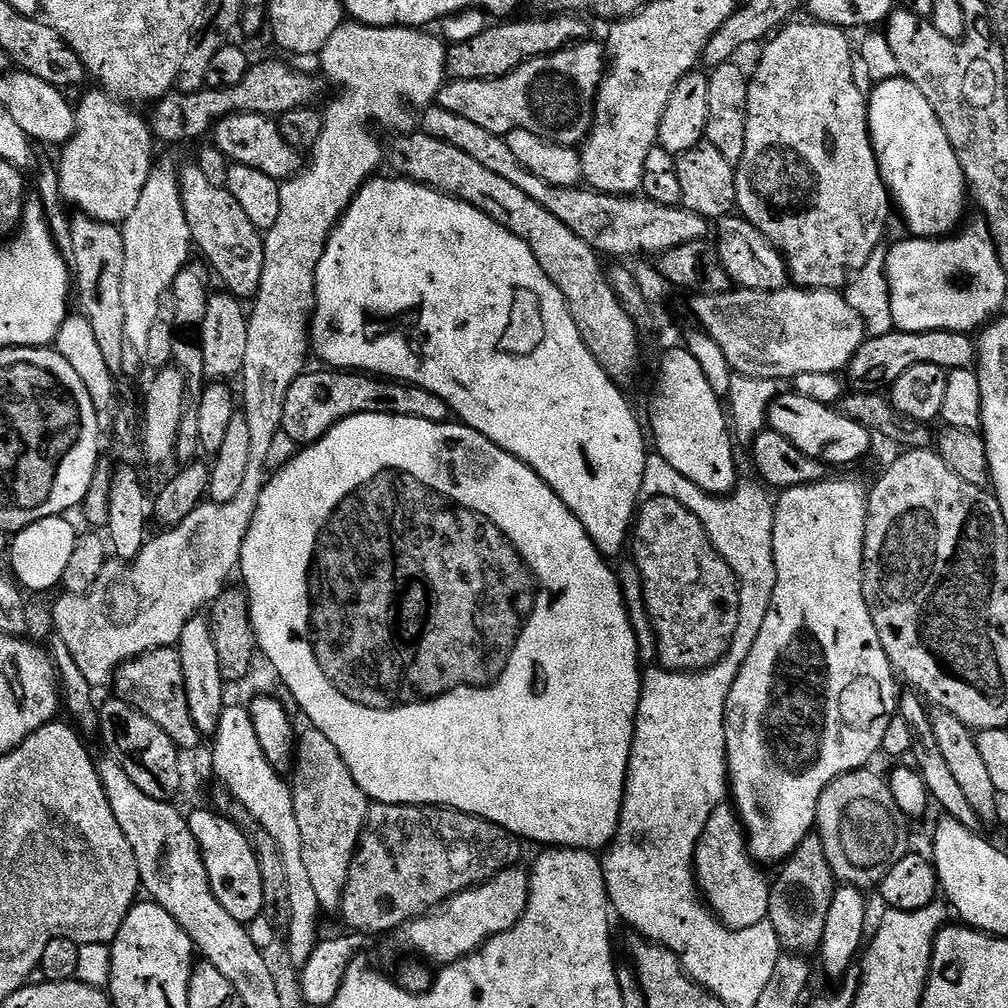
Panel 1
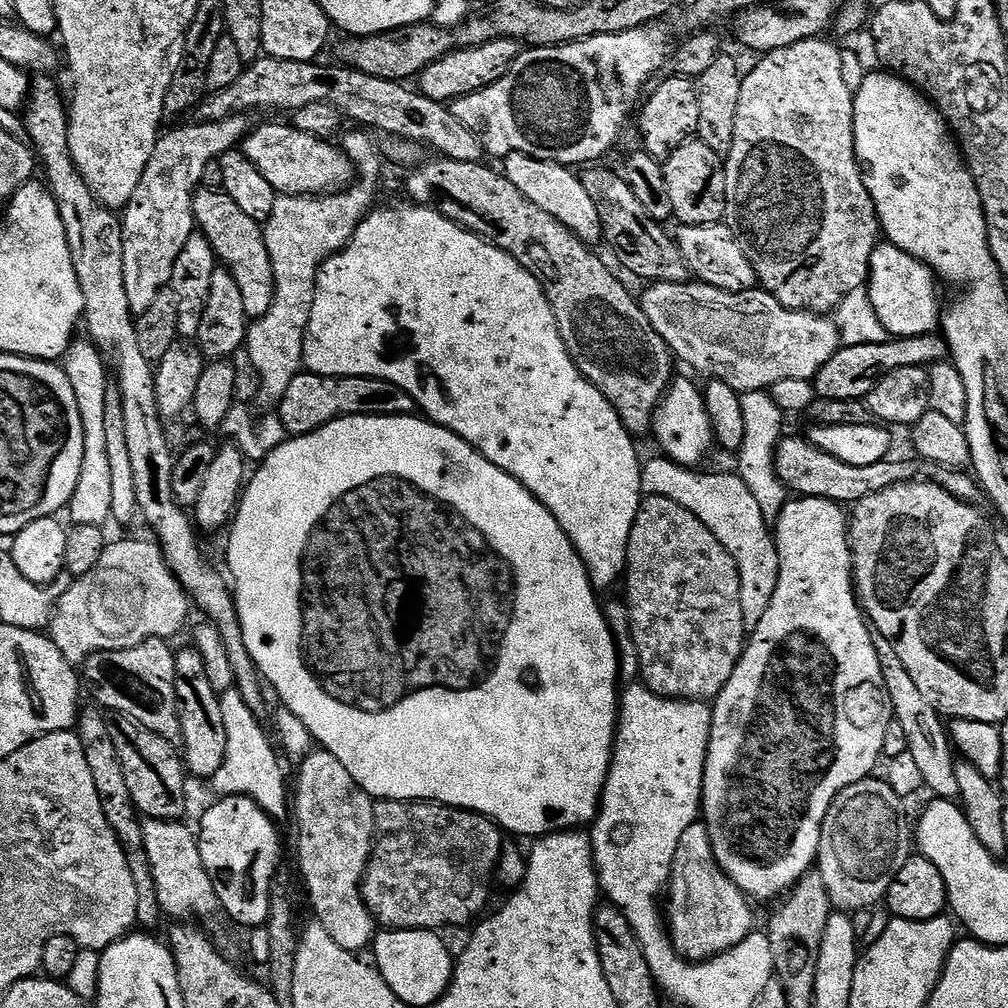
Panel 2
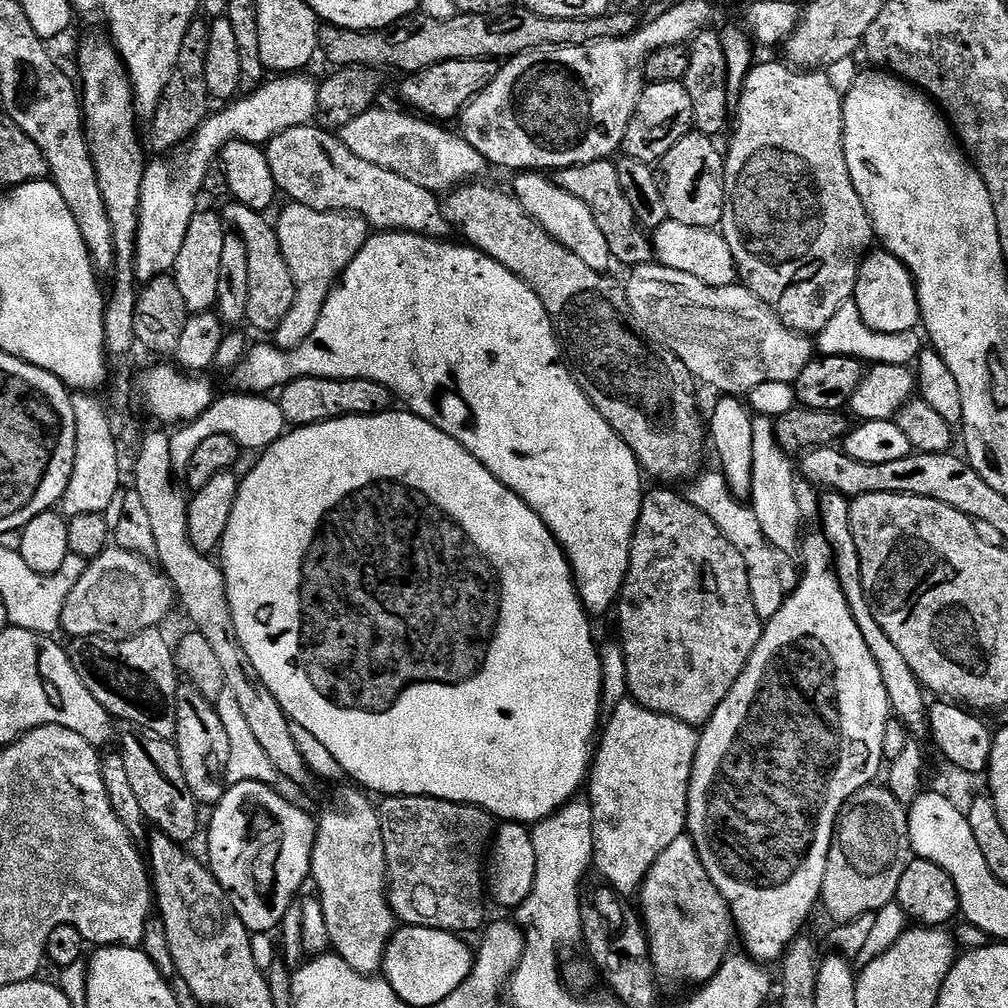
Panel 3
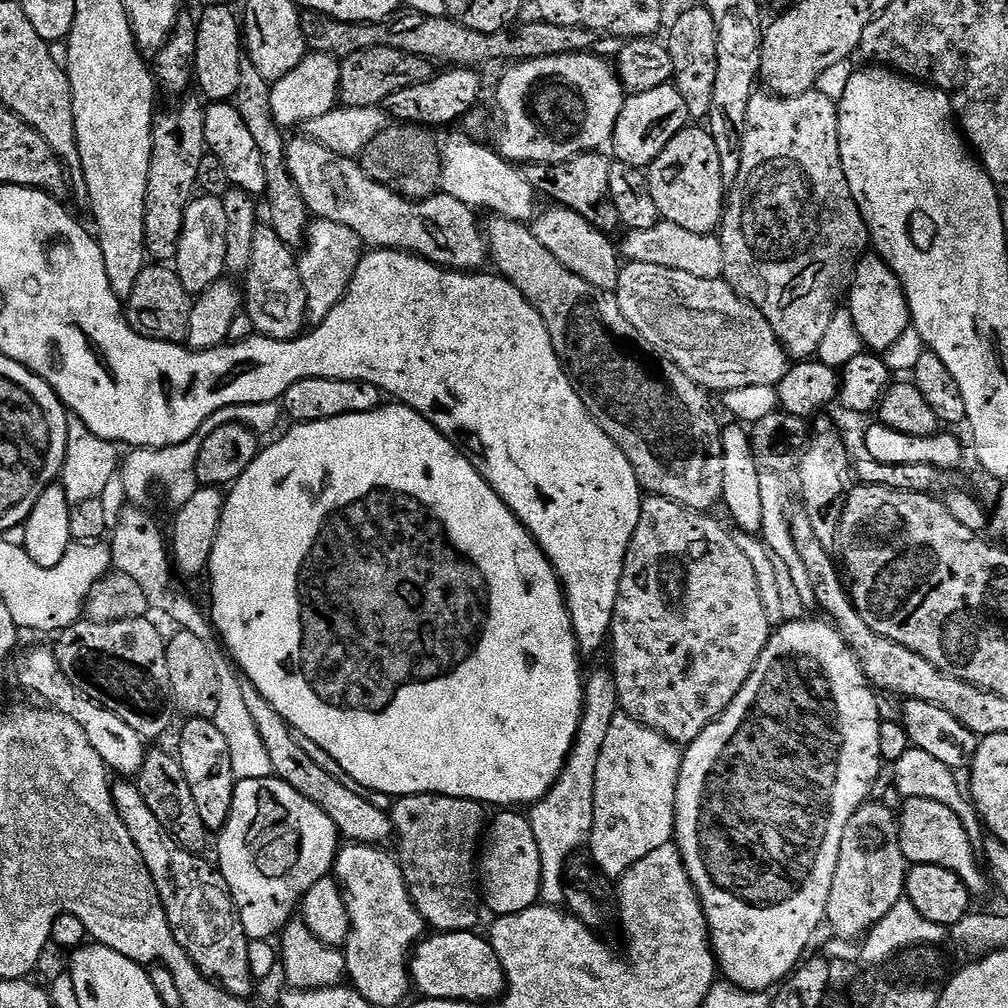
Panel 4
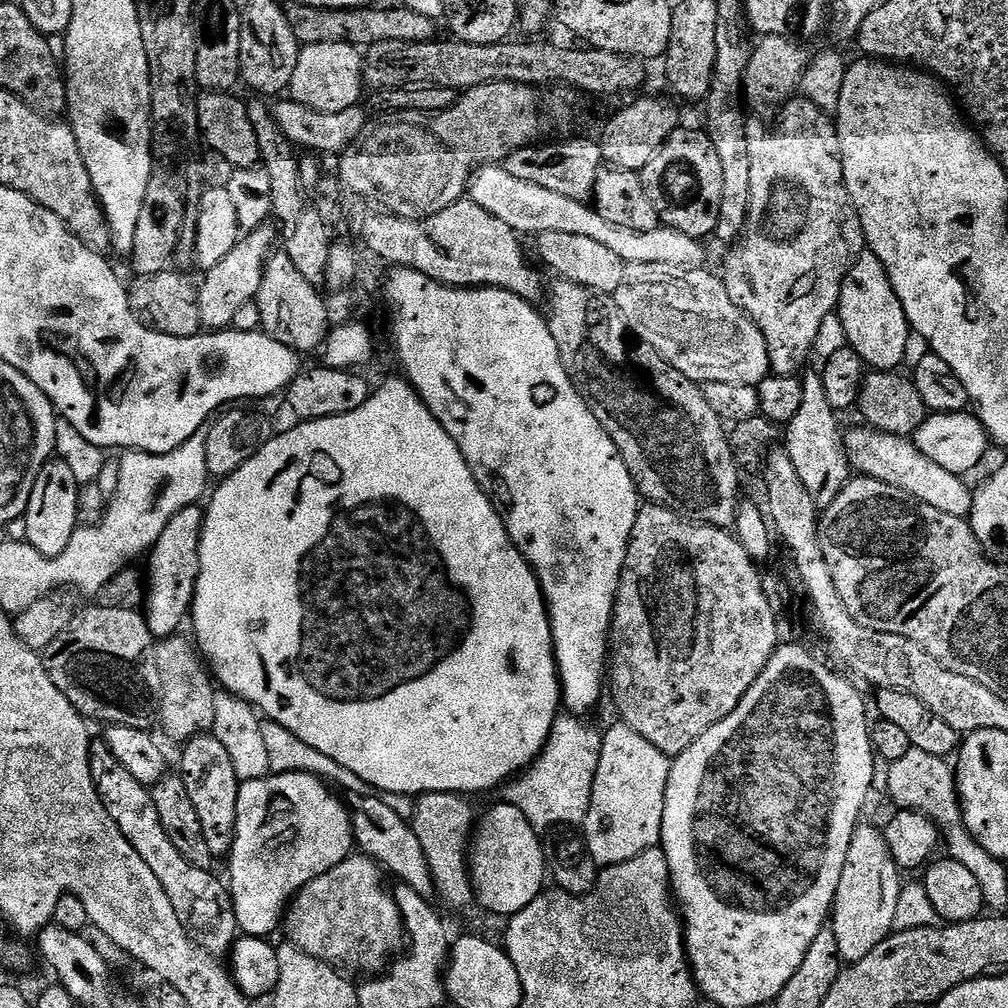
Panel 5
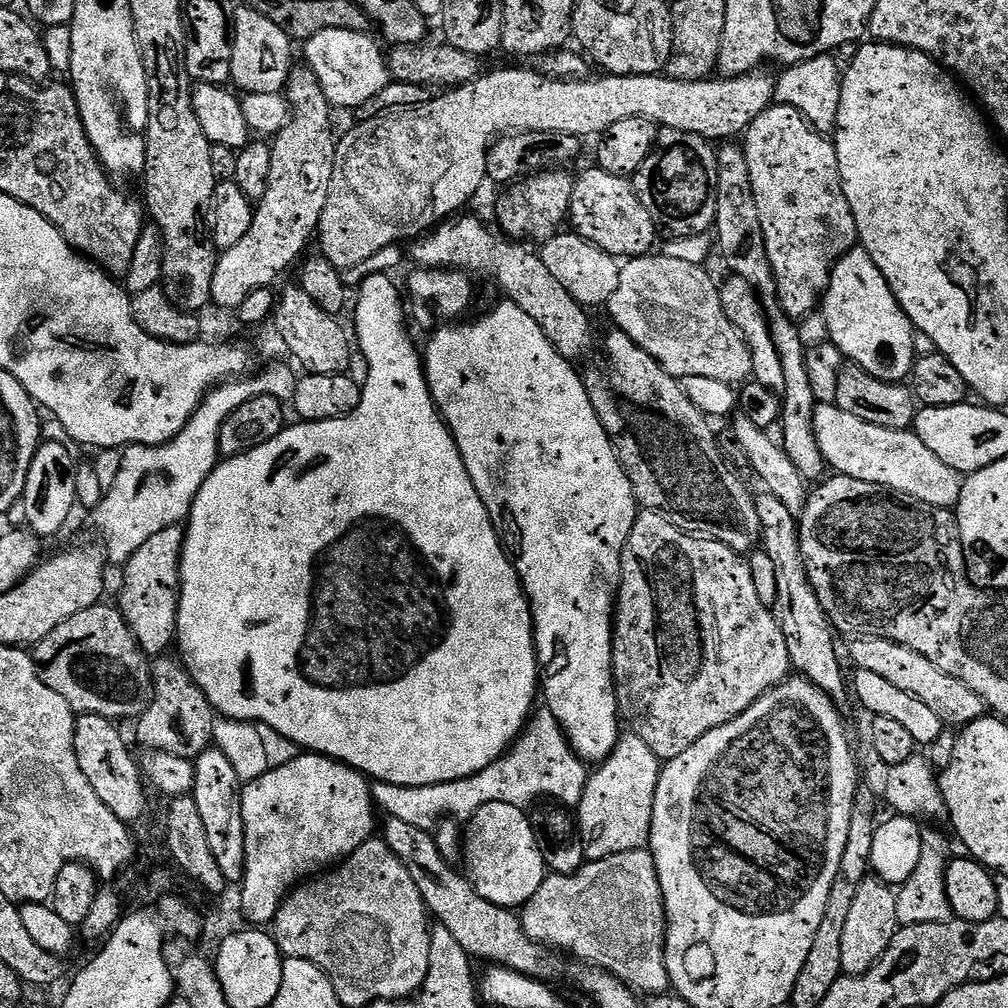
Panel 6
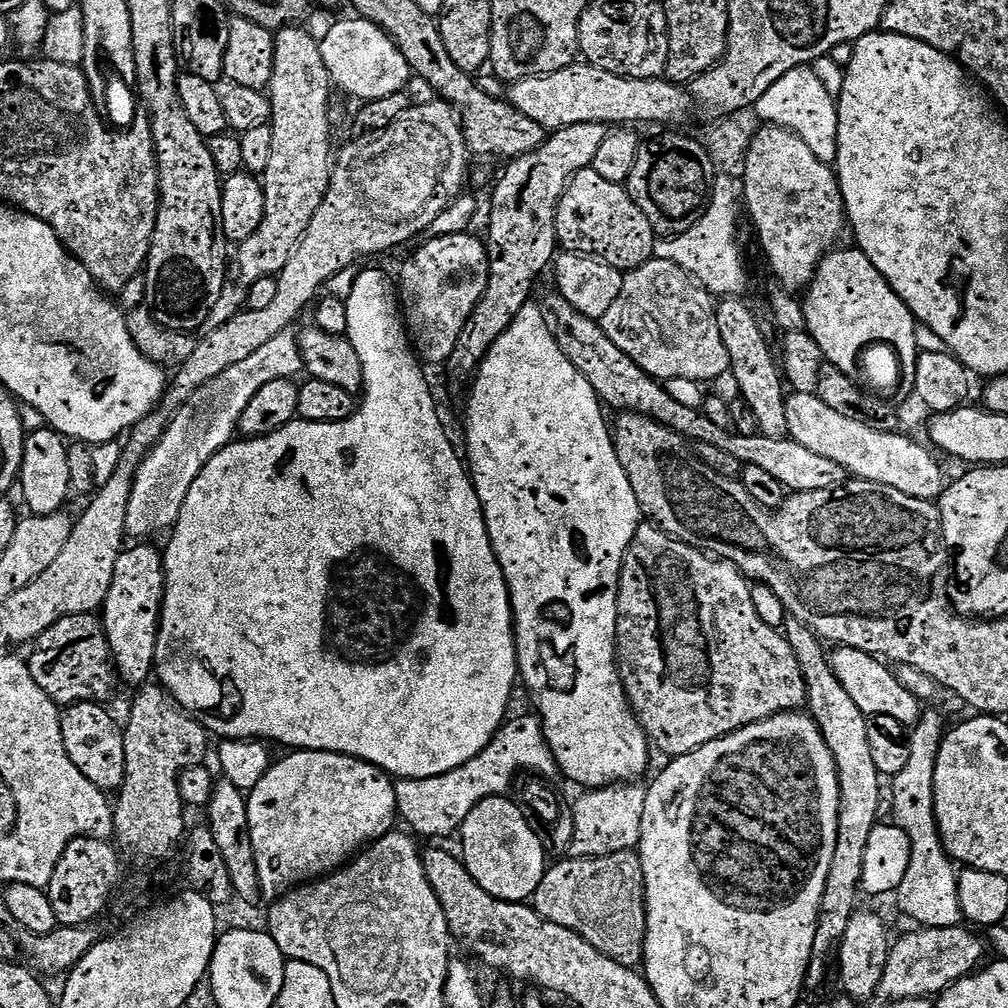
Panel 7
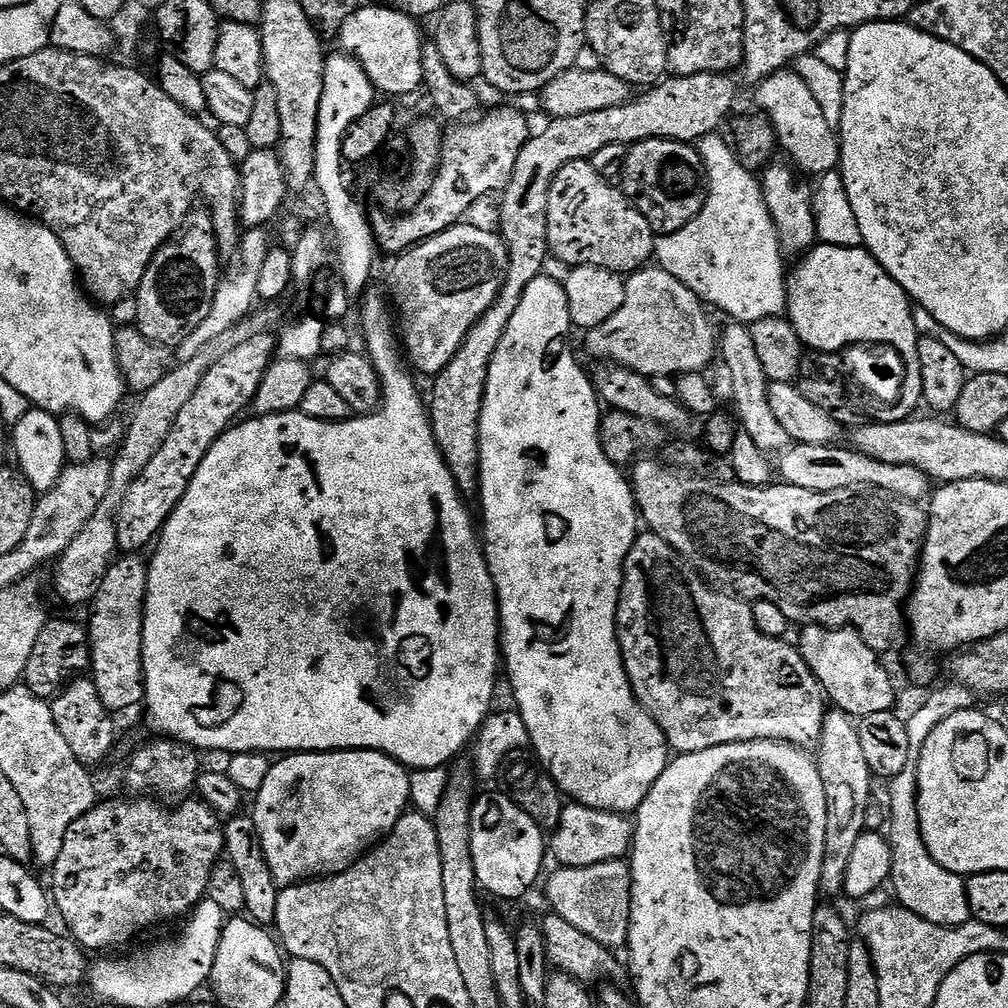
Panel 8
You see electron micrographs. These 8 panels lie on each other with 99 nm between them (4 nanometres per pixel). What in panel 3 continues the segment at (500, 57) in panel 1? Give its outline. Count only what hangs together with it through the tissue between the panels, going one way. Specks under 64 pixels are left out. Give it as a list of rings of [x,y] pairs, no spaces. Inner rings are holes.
[[[451,60],[438,62],[438,66],[430,66],[421,72],[414,72],[403,77],[400,84],[400,96],[409,104],[413,113],[433,122],[455,121],[466,105],[500,73],[501,65],[495,60]]]

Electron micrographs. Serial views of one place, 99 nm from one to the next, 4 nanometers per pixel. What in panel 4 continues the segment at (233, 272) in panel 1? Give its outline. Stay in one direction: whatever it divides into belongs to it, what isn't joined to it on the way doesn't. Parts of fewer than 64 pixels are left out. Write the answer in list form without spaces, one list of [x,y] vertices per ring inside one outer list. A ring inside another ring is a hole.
[[[271,226],[257,227],[254,234],[254,258],[246,273],[248,285],[243,285],[246,314],[254,322],[257,333],[274,341],[294,340],[305,331],[308,311],[306,290],[302,286],[300,269],[293,249],[289,248]]]

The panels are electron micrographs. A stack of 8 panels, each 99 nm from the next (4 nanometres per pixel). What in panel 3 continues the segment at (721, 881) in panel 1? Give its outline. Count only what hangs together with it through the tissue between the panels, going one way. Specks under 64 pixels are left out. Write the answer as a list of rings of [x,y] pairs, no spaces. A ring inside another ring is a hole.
[[[691,836],[674,839],[658,854],[658,862],[654,862],[640,886],[639,900],[648,954],[663,983],[701,986],[718,974],[730,955],[732,940],[734,944],[732,912],[714,882],[710,882]]]

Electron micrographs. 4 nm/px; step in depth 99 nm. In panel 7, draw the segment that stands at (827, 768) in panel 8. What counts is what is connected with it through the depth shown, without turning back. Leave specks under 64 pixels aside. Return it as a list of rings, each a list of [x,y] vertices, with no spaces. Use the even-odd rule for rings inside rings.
[[[791,618],[784,621],[782,631],[784,637],[790,642],[790,650],[794,650],[794,658],[798,658],[802,678],[808,687],[807,711],[816,721],[821,734],[828,740],[830,750],[836,759],[836,773],[840,782],[838,842],[834,845],[834,859],[830,862],[830,874],[826,878],[826,890],[822,894],[820,917],[816,923],[814,950],[804,979],[805,989],[811,990],[811,988],[823,986],[824,979],[828,976],[828,963],[830,965],[833,963],[842,942],[842,934],[846,934],[846,925],[858,910],[859,904],[856,903],[862,900],[860,886],[862,858],[866,855],[870,830],[874,830],[881,819],[880,783],[882,783],[882,777],[878,766],[874,766],[874,758],[870,751],[870,741],[866,731],[869,717],[864,716],[862,710],[858,710],[850,694],[846,694],[842,682],[838,682],[825,641],[802,622]]]

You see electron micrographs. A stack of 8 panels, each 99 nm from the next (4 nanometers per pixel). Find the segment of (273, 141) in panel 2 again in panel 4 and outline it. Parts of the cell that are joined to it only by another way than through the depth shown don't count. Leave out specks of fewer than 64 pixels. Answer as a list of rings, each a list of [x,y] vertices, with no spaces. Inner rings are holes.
[[[307,138],[299,139],[288,140],[286,162],[290,178],[294,178],[298,190],[302,190],[302,198],[315,219],[350,226],[350,230],[354,230],[354,234],[358,234],[360,241],[369,249],[391,248],[398,252],[411,252],[412,255],[421,256],[445,270],[475,272],[483,269],[484,263],[489,263],[490,253],[485,229],[476,221],[477,213],[469,204],[463,204],[458,202],[458,198],[443,194],[428,194],[423,198],[409,199],[395,192],[389,185],[379,184],[377,180],[370,178],[353,157],[339,156],[334,154],[334,150],[328,150],[318,142]]]

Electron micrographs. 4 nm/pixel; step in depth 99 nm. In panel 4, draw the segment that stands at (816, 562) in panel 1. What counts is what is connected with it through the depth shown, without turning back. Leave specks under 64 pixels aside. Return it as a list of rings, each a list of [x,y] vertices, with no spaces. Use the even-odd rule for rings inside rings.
[[[827,619],[820,620],[792,620],[781,624],[773,631],[772,636],[768,639],[766,650],[762,650],[762,658],[758,658],[758,662],[754,666],[754,670],[750,674],[750,678],[746,682],[746,686],[742,686],[742,690],[738,690],[738,698],[734,698],[734,702],[730,702],[730,706],[717,720],[710,726],[706,726],[706,730],[702,730],[702,734],[698,734],[698,738],[694,738],[692,743],[683,749],[683,760],[681,762],[680,777],[678,778],[678,790],[676,791],[676,835],[674,843],[680,849],[686,870],[690,874],[692,884],[696,887],[696,892],[700,896],[700,901],[704,907],[704,913],[708,919],[708,935],[712,938],[712,950],[716,953],[716,963],[719,971],[722,973],[723,979],[731,984],[740,987],[742,990],[752,992],[765,992],[775,989],[784,983],[793,972],[796,971],[798,965],[805,959],[808,947],[812,944],[812,939],[816,936],[820,924],[825,923],[828,915],[828,903],[830,902],[830,886],[834,886],[834,870],[838,868],[838,854],[842,850],[842,833],[846,831],[846,822],[850,822],[850,818],[854,818],[854,814],[862,807],[869,803],[872,787],[876,784],[876,779],[880,776],[880,767],[882,761],[880,759],[880,751],[878,750],[878,730],[882,723],[882,715],[880,716],[880,704],[876,701],[877,693],[871,684],[862,674],[862,670],[858,666],[858,662],[854,658],[854,654],[850,650],[850,646],[842,638],[842,634],[836,628],[835,624]]]

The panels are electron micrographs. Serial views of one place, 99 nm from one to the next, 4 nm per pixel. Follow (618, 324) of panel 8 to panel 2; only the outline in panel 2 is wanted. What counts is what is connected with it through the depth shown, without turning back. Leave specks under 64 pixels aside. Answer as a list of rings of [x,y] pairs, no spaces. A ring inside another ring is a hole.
[[[689,282],[686,284],[649,283],[644,296],[639,297],[640,308],[646,314],[650,326],[666,342],[673,357],[689,364],[704,378],[726,382],[735,392],[763,392],[772,389],[786,378],[802,378],[813,381],[822,366],[826,366],[842,347],[840,332],[835,319],[815,312],[795,312],[778,302],[768,292],[727,292],[709,284]]]

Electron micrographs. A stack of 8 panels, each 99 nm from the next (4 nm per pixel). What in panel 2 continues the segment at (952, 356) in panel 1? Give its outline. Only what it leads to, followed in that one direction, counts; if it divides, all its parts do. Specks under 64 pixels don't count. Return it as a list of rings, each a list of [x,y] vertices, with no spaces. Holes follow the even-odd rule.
[[[928,333],[926,335],[905,336],[889,339],[886,343],[871,343],[865,346],[843,345],[834,354],[834,358],[822,366],[813,380],[813,388],[819,399],[828,401],[854,401],[867,399],[870,390],[894,370],[910,366],[931,366],[943,363],[948,355],[948,344],[943,335]]]

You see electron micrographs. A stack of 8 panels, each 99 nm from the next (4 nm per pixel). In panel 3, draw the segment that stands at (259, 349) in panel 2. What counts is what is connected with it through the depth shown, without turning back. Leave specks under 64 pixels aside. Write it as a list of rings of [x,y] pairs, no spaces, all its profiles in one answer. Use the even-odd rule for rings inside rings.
[[[291,202],[285,205],[280,217],[275,217],[274,227],[278,234],[278,246],[289,267],[296,293],[290,314],[286,314],[276,327],[274,344],[275,347],[291,350],[302,346],[302,342],[310,338],[314,326],[318,326],[322,306],[326,306],[328,296],[344,275],[346,266],[350,266],[358,250],[362,250],[369,238],[370,229],[361,216],[354,216],[351,212],[319,212],[310,206]]]

